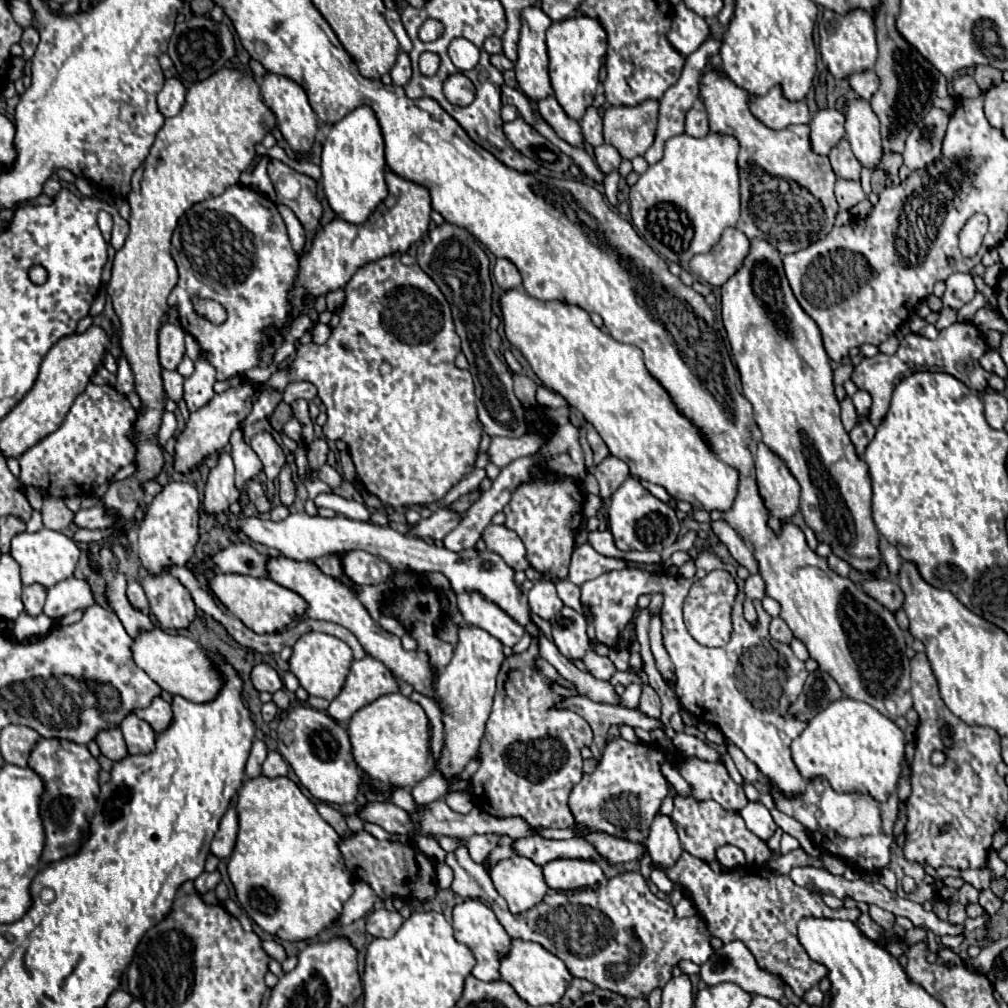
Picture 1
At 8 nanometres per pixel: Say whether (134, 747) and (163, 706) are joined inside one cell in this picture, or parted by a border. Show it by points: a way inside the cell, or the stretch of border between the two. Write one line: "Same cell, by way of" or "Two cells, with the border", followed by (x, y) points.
Two cells, with the border (132, 714), (135, 714), (139, 719), (142, 719), (143, 721), (149, 723), (149, 725), (156, 731), (156, 734)

